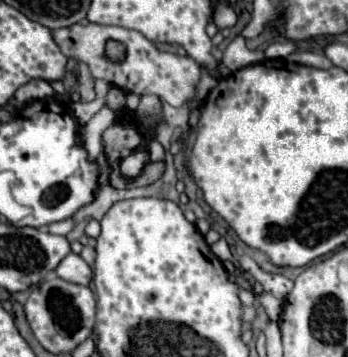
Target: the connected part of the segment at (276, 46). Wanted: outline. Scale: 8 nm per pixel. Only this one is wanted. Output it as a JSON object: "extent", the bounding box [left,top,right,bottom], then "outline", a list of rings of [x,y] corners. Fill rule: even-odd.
{"extent":[264,42,296,60],"outline":[[[272,42],[272,44],[264,50],[264,54],[266,54],[266,58],[276,60],[276,58],[286,58],[286,56],[292,54],[294,50],[296,50],[296,44],[294,44],[294,42]]]}

